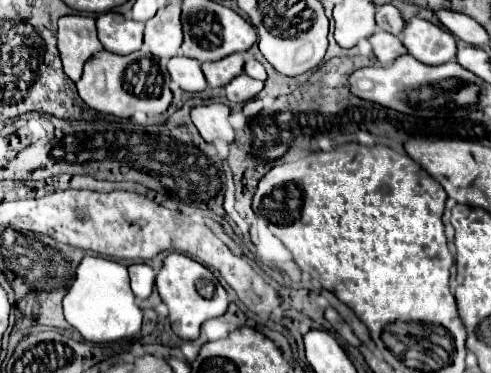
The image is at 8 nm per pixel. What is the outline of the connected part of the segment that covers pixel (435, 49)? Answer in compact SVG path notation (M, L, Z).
M412 17L400 35L408 53L426 65L442 65L456 57L456 39L442 25Z

